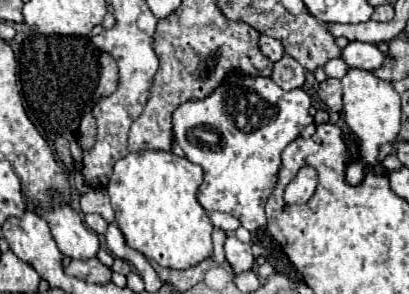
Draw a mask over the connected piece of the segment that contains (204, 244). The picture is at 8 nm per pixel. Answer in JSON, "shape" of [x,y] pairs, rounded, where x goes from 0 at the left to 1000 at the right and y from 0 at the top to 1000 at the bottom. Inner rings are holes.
{"shape":[[[337,517],[284,551],[259,646],[308,830],[362,884],[425,918],[455,918],[513,878],[518,755],[479,680],[489,626],[494,571],[421,517]]]}

